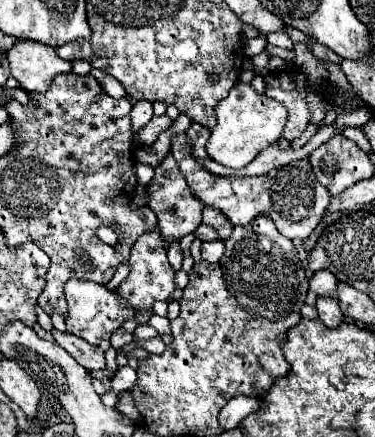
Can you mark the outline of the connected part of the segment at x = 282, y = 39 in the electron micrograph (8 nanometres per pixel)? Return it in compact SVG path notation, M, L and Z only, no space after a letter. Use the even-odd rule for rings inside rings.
M280 30L280 32L272 34L272 36L268 38L268 42L274 44L274 46L282 46L282 48L286 48L286 50L292 50L292 48L294 48L294 44L292 44L292 40L290 40L290 36L288 36L286 30Z

